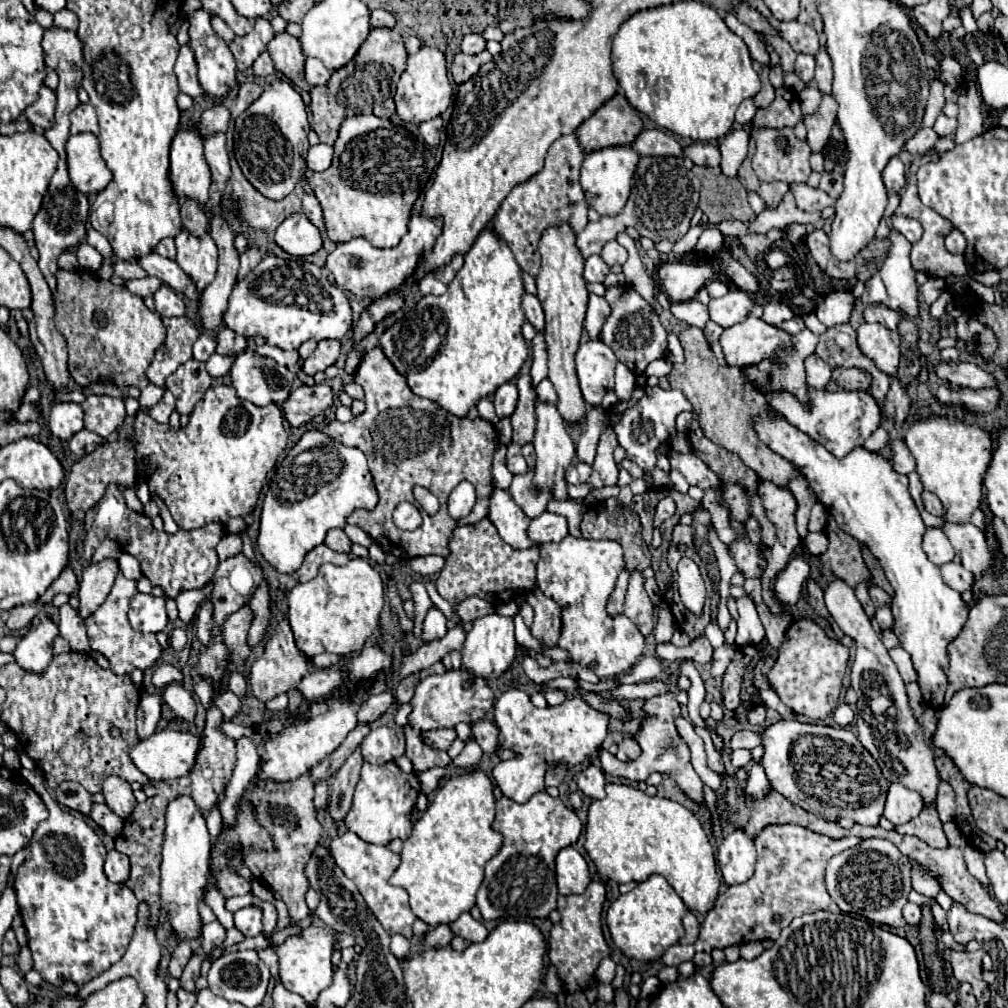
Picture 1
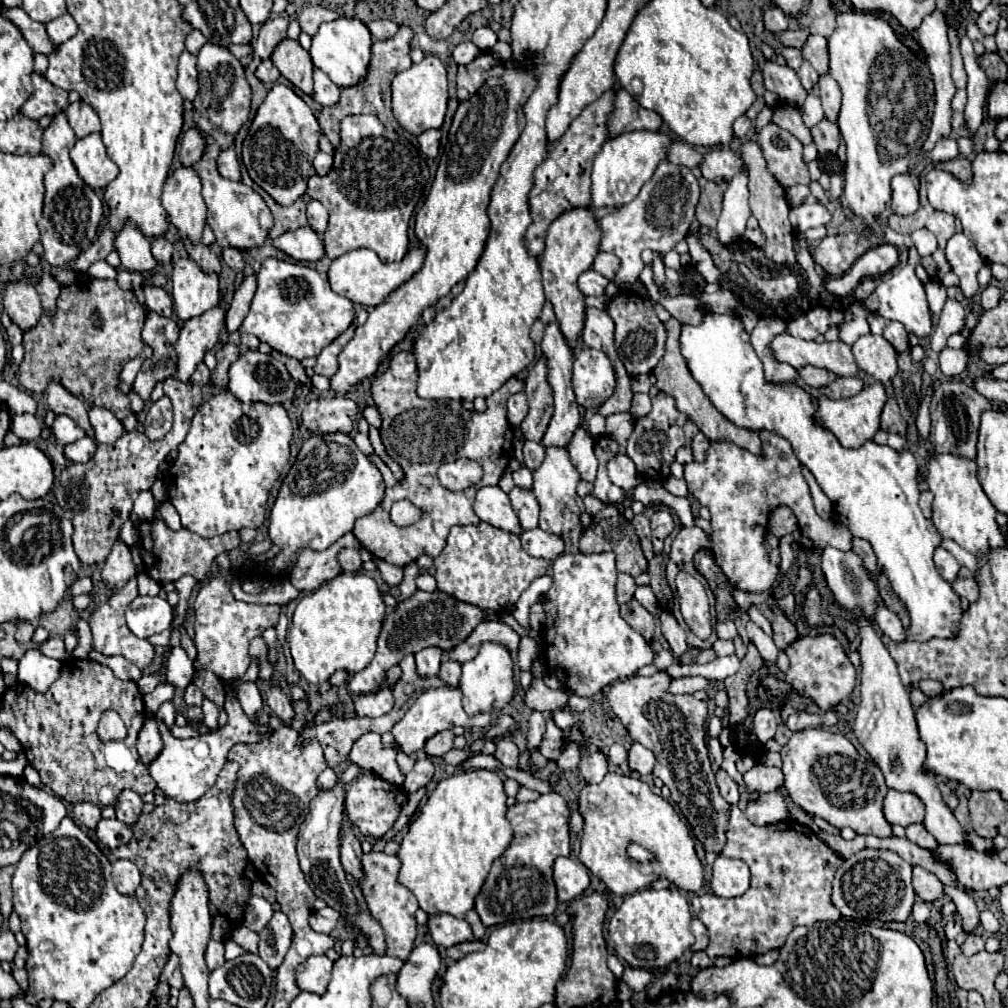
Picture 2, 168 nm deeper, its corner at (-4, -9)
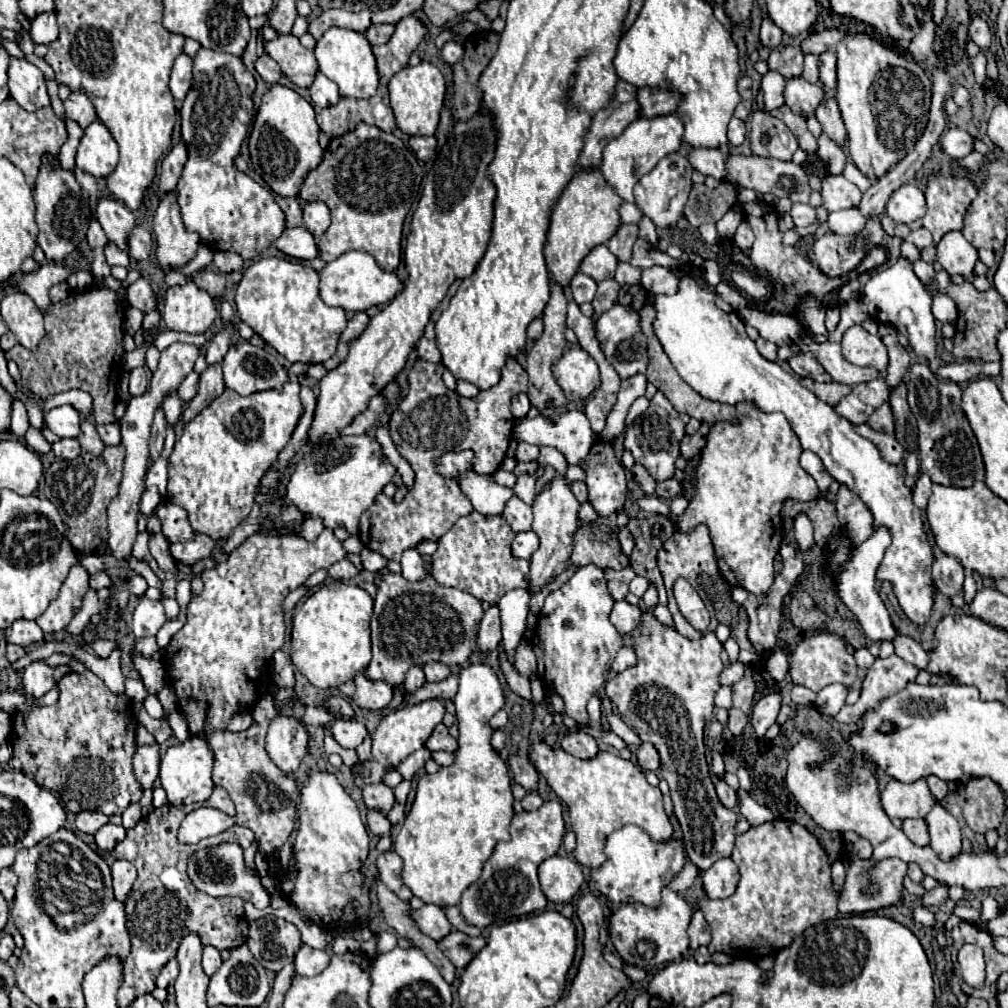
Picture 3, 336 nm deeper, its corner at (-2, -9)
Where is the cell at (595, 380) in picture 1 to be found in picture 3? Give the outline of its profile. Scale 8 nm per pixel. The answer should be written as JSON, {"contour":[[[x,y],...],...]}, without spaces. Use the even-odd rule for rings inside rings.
{"contour":[[[581,347],[567,349],[551,369],[557,385],[569,401],[583,401],[599,387],[599,367]]]}

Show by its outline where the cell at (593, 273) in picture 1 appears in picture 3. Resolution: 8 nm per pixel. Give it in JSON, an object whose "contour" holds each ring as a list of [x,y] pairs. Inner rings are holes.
{"contour":[[[577,273],[577,275],[571,279],[569,289],[571,289],[571,293],[573,293],[573,301],[575,301],[577,305],[581,305],[581,303],[585,303],[585,301],[593,301],[595,291],[597,291],[597,283],[595,283],[591,277],[587,277],[587,275],[583,275],[583,273]]]}

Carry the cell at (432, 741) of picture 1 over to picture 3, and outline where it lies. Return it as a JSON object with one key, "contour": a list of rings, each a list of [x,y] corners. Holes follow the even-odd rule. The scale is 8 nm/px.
{"contour":[[[439,723],[435,727],[435,731],[431,733],[431,739],[425,743],[425,747],[429,751],[447,751],[447,753],[453,753],[457,749],[457,739],[453,739],[447,731],[447,727],[443,723]]]}

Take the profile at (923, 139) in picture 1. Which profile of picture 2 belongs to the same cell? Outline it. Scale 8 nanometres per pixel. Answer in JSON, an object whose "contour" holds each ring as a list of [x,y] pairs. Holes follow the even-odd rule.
{"contour":[[[951,137],[937,141],[935,147],[929,151],[929,159],[933,163],[949,161],[949,159],[955,159],[955,157],[959,157],[959,149],[957,149],[957,141],[951,139]]]}

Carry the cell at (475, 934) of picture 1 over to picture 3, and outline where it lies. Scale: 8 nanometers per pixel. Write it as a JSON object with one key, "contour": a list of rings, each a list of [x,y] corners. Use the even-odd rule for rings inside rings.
{"contour":[[[423,905],[421,909],[411,909],[409,915],[415,921],[415,925],[419,927],[419,931],[423,931],[425,935],[429,935],[435,941],[443,939],[445,935],[453,931],[443,909],[437,905]]]}

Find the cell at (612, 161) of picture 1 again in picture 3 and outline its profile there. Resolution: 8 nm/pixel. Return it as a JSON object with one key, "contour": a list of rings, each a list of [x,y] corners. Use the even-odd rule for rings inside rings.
{"contour":[[[671,113],[671,115],[659,115],[655,119],[637,119],[635,123],[631,123],[617,139],[613,139],[611,143],[607,143],[605,151],[603,151],[603,163],[601,163],[601,171],[607,179],[607,183],[615,189],[617,195],[621,195],[625,201],[633,203],[633,187],[635,183],[647,173],[651,171],[659,159],[663,159],[669,153],[675,153],[681,145],[683,137],[683,123],[681,119]]]}

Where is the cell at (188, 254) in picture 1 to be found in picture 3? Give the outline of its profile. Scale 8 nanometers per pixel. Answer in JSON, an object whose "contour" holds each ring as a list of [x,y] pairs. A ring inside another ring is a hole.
{"contour":[[[189,281],[183,287],[169,287],[167,289],[165,303],[163,303],[163,323],[169,331],[185,331],[191,335],[201,335],[213,325],[215,317],[217,317],[215,301],[205,291],[201,291],[193,281]]]}

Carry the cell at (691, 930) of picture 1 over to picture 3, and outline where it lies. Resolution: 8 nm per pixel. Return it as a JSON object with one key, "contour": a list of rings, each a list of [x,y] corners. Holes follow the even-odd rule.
{"contour":[[[697,909],[693,913],[693,919],[691,919],[687,933],[690,939],[690,949],[696,950],[697,947],[708,946],[711,943],[711,933],[709,933],[709,925],[705,921],[705,915],[701,909]]]}

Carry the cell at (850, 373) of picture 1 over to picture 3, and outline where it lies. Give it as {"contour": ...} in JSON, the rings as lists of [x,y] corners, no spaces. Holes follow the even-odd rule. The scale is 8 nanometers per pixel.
{"contour":[[[801,379],[803,385],[809,387],[809,391],[813,391],[821,401],[829,403],[831,407],[835,407],[849,391],[851,387],[849,385],[843,385],[843,383],[817,383],[817,381],[811,381],[811,379]]]}

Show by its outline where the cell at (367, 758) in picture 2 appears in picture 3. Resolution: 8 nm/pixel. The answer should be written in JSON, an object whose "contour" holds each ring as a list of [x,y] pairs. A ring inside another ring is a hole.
{"contour":[[[343,717],[333,719],[329,731],[331,731],[333,739],[345,749],[355,749],[357,745],[361,745],[361,741],[367,735],[367,729],[365,729],[365,725],[361,721],[357,721],[357,719],[343,719]]]}

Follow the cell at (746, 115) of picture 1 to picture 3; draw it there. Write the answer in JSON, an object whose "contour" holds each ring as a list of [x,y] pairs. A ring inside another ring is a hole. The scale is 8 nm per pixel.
{"contour":[[[733,117],[733,119],[729,121],[729,131],[727,131],[727,135],[729,135],[729,143],[731,143],[731,145],[741,145],[741,143],[745,141],[745,123],[743,123],[741,119]]]}

